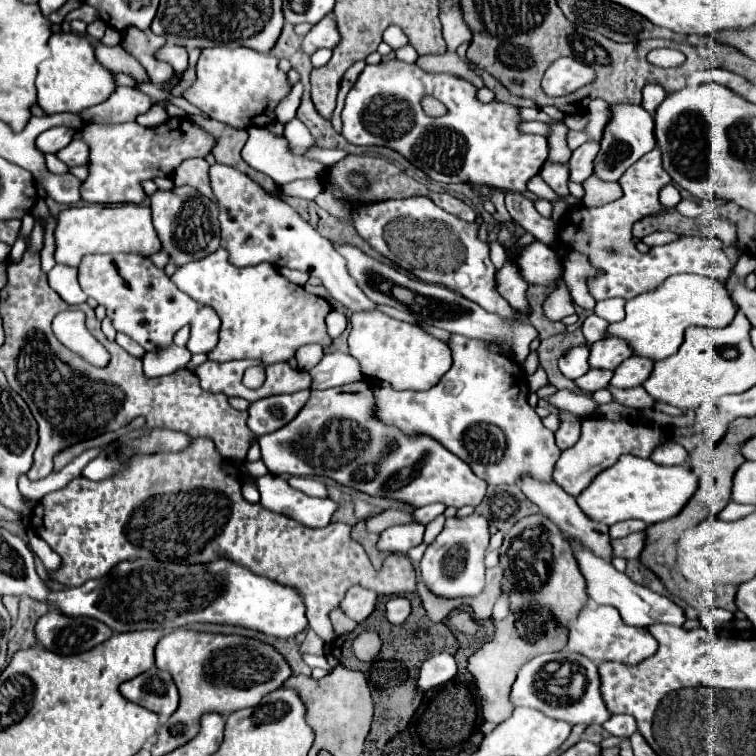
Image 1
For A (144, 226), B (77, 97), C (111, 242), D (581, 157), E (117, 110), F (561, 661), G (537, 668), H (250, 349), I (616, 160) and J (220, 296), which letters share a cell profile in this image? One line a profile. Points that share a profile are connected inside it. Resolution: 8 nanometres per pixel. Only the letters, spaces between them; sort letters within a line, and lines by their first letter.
A C
B
D
E
F G
H J
I

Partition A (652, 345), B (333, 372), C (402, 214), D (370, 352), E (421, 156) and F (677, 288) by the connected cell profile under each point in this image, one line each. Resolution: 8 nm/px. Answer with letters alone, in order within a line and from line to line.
A F
B
C
D
E

